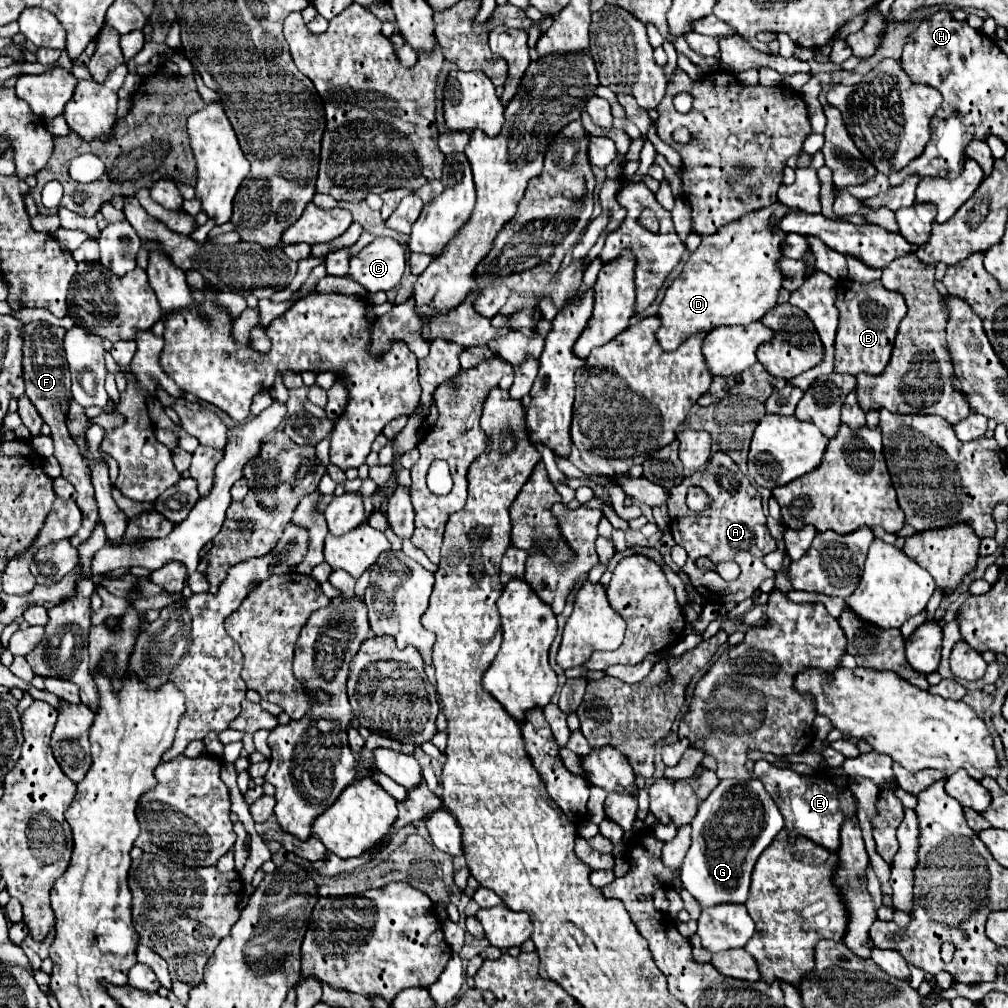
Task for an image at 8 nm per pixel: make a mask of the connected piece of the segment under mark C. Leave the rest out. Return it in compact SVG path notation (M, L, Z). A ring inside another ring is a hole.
M376 238L368 246L364 246L358 254L350 256L348 276L358 282L368 292L388 292L394 288L404 274L404 248L392 238Z

